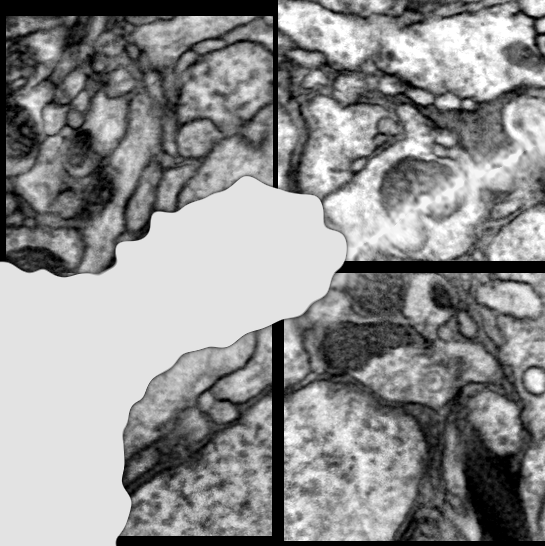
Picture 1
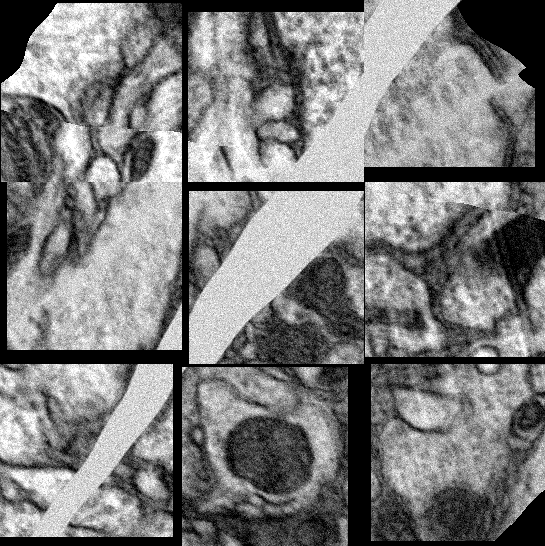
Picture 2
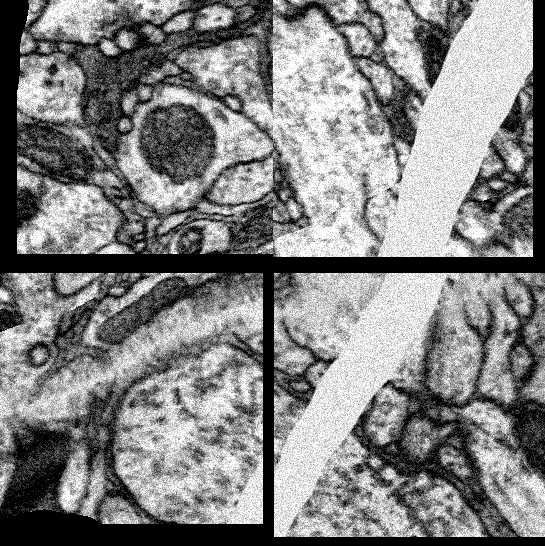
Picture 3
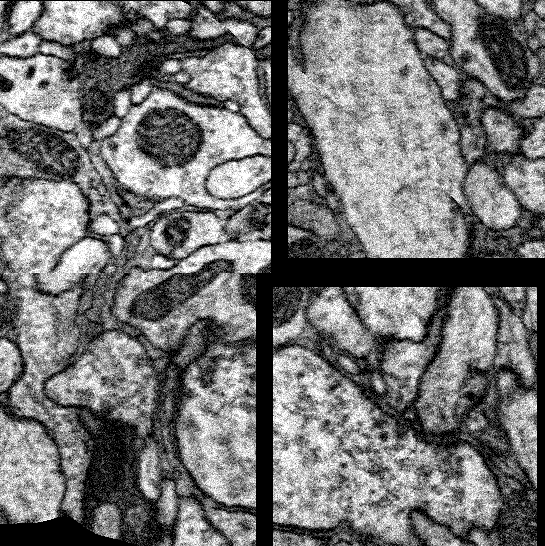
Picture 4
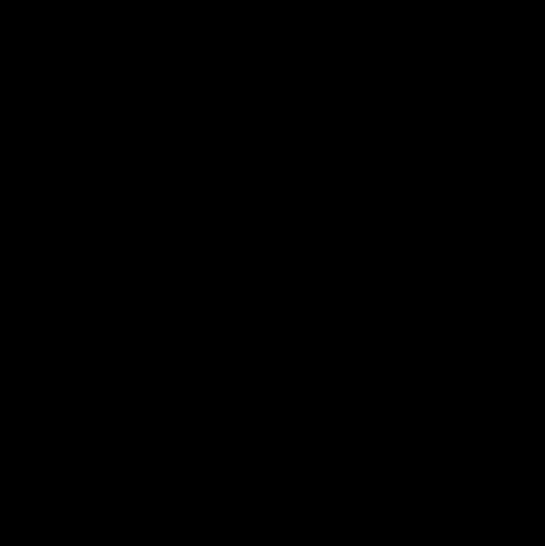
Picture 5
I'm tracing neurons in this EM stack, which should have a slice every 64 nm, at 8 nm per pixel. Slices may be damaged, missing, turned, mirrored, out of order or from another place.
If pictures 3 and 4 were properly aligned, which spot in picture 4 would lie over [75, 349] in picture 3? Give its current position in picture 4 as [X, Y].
[105, 327]

